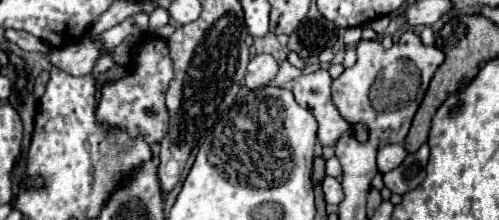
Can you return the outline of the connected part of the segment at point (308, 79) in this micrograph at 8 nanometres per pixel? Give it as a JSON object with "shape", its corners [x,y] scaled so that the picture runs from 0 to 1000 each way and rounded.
{"shape":[[[635,314],[631,332],[599,341],[583,368],[583,405],[595,468],[615,486],[639,559],[635,623],[643,659],[647,668],[675,659],[683,614],[695,605],[699,586],[707,595],[715,641],[735,641],[739,632],[735,568],[723,568],[723,559],[707,568],[691,550],[683,514],[675,514],[675,486],[667,477],[667,450],[663,450],[663,377],[667,359],[655,314]]]}

